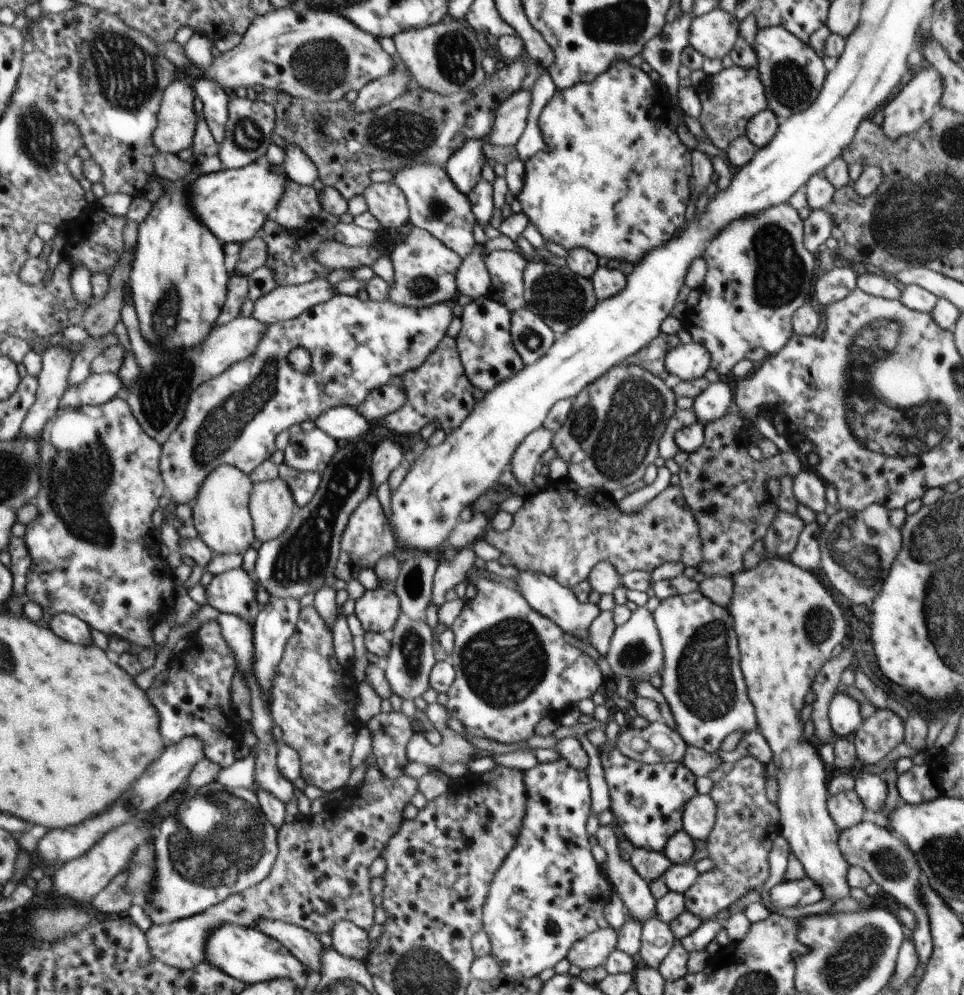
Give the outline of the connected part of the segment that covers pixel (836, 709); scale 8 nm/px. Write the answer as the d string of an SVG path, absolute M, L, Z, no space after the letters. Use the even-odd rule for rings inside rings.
M836 693L829 704L828 722L835 738L851 738L864 722L859 702L846 693Z

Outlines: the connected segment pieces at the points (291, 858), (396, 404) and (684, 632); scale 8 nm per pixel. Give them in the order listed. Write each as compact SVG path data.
M372 754L364 762L368 764L368 768L362 786L356 790L346 789L344 798L337 806L338 810L324 809L309 817L298 817L296 821L284 823L282 828L278 829L278 854L270 874L267 874L262 882L232 895L203 912L202 915L194 915L172 924L152 925L147 931L147 944L152 956L174 968L192 970L207 960L208 936L212 930L224 924L256 929L260 918L293 924L318 936L322 933L330 934L334 924L343 920L353 922L368 931L374 924L376 908L373 902L374 896L370 891L370 882L372 882L370 866L381 856L388 840L400 830L400 824L404 822L404 808L406 804L412 804L412 798L419 788L417 780L411 776L402 775L395 779L384 777L377 768Z
M397 379L376 390L372 389L368 398L355 409L367 421L378 420L387 414L398 412L404 406L404 402L406 402L406 392Z
M692 591L661 600L653 617L664 651L664 666L660 672L662 686L658 690L668 702L676 722L676 730L687 746L698 747L708 754L714 754L720 751L724 738L734 732L756 731L756 710L748 698L747 686L740 672L738 642L728 608L714 604L700 591Z

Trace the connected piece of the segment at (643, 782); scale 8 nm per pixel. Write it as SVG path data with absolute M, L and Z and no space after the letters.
M612 742L608 750L600 752L601 764L610 794L610 810L618 823L624 838L634 848L644 848L650 852L664 852L664 846L671 836L683 830L684 806L697 795L695 774L682 762L644 764L624 756Z

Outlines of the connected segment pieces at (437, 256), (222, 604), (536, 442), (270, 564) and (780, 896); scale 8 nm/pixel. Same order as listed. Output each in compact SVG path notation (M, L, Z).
M413 227L403 242L390 249L394 268L394 284L390 286L388 301L411 307L429 307L456 299L456 272L462 259L451 248L422 228Z
M242 567L214 575L205 590L210 606L221 613L244 618L254 630L254 622L261 608L258 608L258 602L254 598L254 582Z
M546 427L537 428L532 434L524 438L524 442L518 446L518 450L512 456L510 467L524 491L533 491L536 494L539 489L534 484L534 478L538 473L540 457L546 450L552 447L554 433Z
M363 438L338 448L321 473L320 486L312 500L296 508L288 528L278 538L262 543L253 572L270 596L300 600L324 585L334 584L342 533L350 515L375 490L371 472L373 451Z
M808 876L786 879L769 891L770 900L776 908L784 908L789 905L810 906L810 904L816 904L824 898L822 890Z

